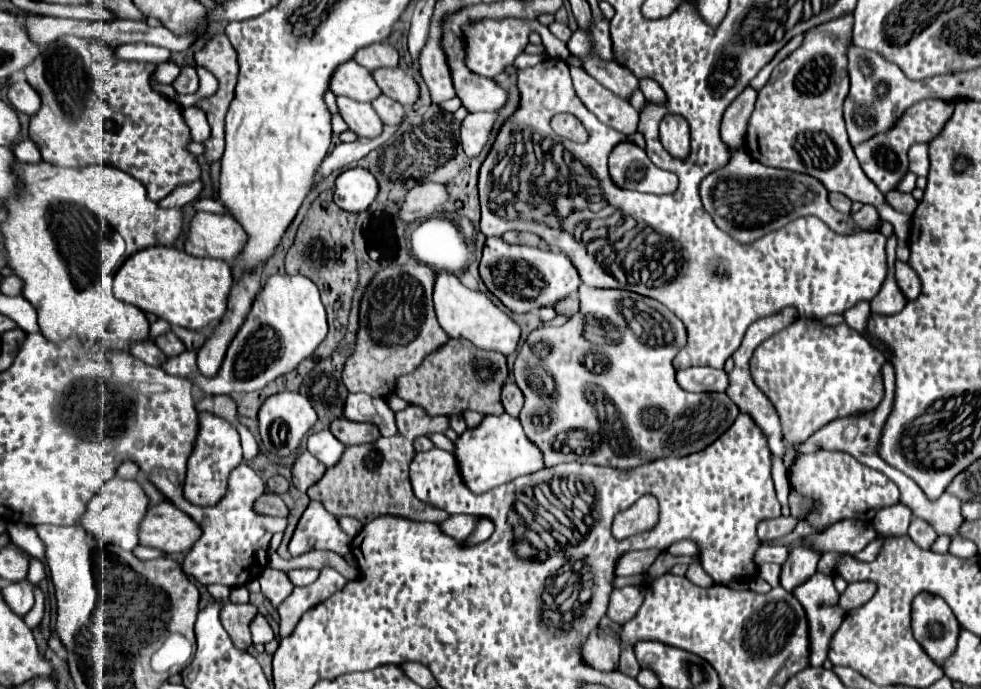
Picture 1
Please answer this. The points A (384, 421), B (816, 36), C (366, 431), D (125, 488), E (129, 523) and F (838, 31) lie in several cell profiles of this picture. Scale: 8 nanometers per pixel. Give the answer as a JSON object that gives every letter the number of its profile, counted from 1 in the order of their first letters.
{"A":1,"B":2,"C":3,"D":4,"E":4,"F":2}

